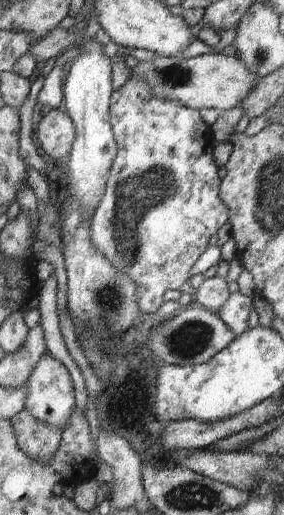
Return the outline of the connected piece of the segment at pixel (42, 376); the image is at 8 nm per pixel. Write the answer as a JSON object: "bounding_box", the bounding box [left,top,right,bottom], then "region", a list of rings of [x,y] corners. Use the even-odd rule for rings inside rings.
{"bounding_box":[25,354,76,432],"region":[[[51,354],[41,357],[35,370],[31,372],[27,381],[27,400],[25,408],[31,412],[39,422],[51,424],[53,428],[59,428],[63,432],[69,424],[71,414],[75,410],[76,400],[74,384],[69,371],[61,362],[55,360]]]}

